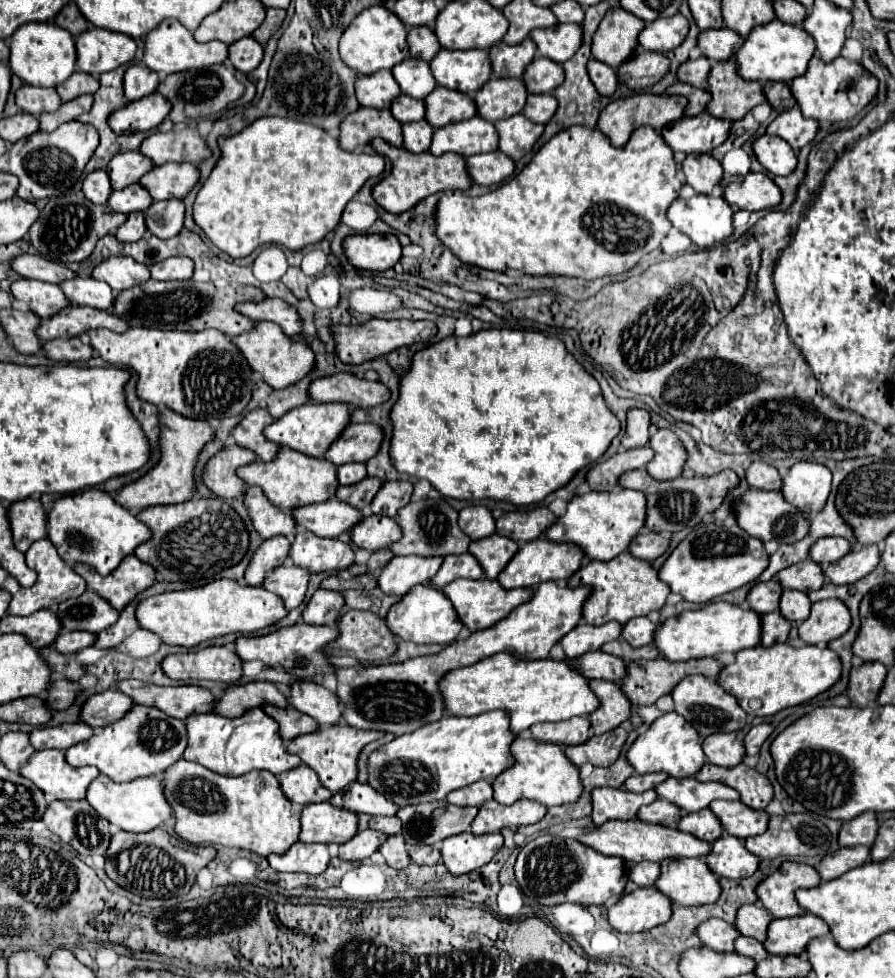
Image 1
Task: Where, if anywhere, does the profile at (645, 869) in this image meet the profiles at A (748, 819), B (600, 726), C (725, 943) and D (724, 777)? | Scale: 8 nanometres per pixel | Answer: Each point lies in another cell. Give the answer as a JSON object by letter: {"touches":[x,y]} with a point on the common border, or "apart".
{"A":"apart","B":"apart","C":"apart","D":"apart"}

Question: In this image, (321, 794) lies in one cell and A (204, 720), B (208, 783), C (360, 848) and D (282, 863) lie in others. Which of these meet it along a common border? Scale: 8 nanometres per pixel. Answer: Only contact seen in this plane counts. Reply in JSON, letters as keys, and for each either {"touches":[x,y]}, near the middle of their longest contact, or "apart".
{"A":{"touches":[290,769]},"B":{"touches":[285,795]},"C":"apart","D":"apart"}

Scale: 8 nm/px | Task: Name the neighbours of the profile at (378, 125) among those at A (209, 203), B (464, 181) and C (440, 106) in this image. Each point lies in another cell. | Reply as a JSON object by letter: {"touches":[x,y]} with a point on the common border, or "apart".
{"A":{"touches":[345,150]},"B":{"touches":[386,141]},"C":"apart"}

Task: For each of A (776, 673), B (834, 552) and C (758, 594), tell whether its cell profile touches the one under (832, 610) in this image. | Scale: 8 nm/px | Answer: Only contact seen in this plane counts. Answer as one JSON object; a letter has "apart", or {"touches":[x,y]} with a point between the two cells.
{"A":{"touches":[815,644]},"B":"apart","C":"apart"}

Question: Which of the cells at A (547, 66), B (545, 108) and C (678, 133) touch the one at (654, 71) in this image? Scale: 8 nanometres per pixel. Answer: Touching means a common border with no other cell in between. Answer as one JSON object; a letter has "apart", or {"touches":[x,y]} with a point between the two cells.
{"A":"apart","B":"apart","C":"apart"}

